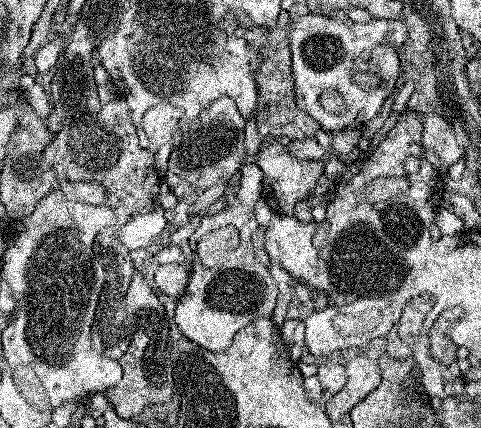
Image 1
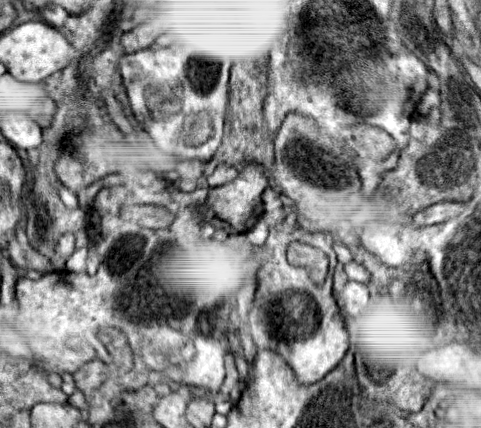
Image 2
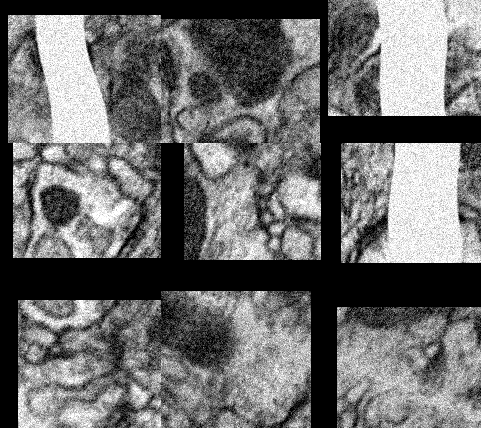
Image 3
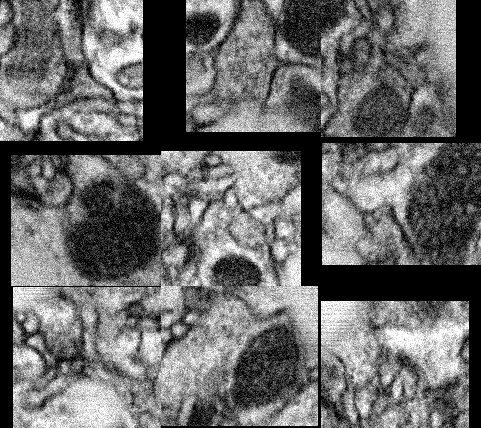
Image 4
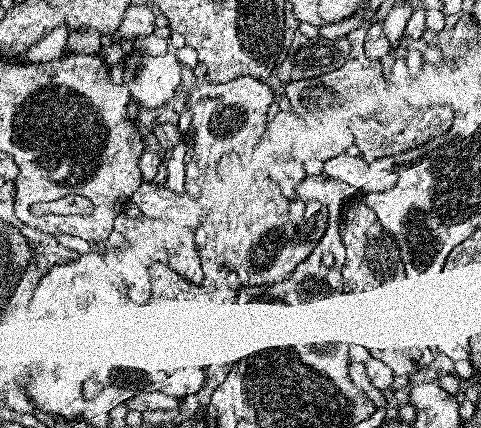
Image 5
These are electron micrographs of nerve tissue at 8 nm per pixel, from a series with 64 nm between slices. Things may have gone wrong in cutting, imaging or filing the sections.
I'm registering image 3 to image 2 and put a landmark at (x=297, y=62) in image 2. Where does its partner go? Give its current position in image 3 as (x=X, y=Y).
(x=265, y=75)

